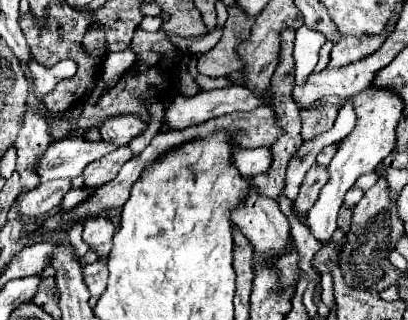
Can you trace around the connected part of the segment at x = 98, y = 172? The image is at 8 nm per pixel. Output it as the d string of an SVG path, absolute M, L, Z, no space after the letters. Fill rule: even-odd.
M119 147L117 151L105 155L103 159L91 163L85 171L83 171L83 177L85 177L85 187L99 187L99 185L105 185L109 181L113 181L121 169L121 165L125 165L129 159L137 157L129 147Z

